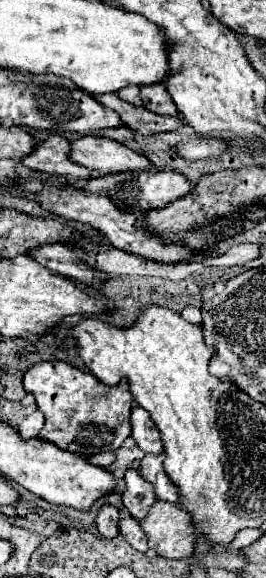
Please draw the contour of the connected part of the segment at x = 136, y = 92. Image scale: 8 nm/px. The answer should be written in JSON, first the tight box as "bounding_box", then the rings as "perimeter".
{"bounding_box":[118,86,142,106],"perimeter":[[[126,86],[126,88],[122,88],[122,90],[118,92],[118,96],[120,96],[124,102],[130,102],[130,104],[134,104],[134,106],[142,104],[142,100],[140,100],[140,88],[138,88],[138,86]]]}

